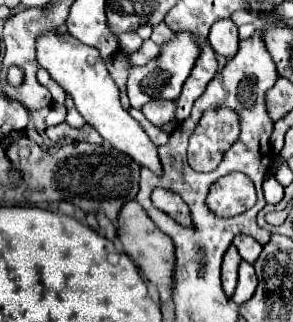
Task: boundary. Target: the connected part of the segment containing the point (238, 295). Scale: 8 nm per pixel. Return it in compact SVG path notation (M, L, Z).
M241 262L239 266L239 284L235 288L233 294L233 302L235 304L243 304L247 300L251 300L251 296L255 294L257 288L257 276L255 276L255 268L249 262Z

